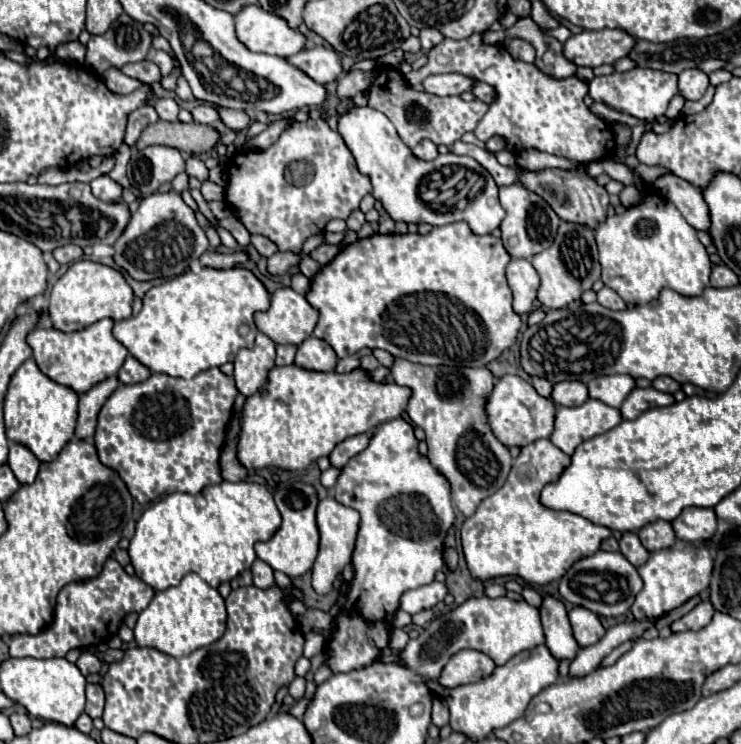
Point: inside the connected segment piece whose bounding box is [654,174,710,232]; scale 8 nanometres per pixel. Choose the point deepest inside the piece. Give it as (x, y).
(688, 199)

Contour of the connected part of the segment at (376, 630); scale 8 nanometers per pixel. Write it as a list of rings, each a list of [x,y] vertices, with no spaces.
[[[404,418],[386,420],[384,424],[378,424],[374,428],[372,438],[368,440],[368,448],[364,448],[364,452],[358,452],[352,460],[348,460],[348,464],[340,468],[334,486],[334,498],[360,514],[360,530],[352,556],[354,580],[348,592],[348,602],[344,604],[344,610],[336,616],[334,634],[328,640],[326,662],[332,672],[338,674],[350,672],[354,668],[364,668],[382,654],[388,644],[392,616],[398,610],[398,600],[402,592],[430,584],[434,580],[434,574],[444,566],[444,538],[456,520],[456,512],[452,506],[448,480],[444,480],[444,476],[436,472],[430,460],[420,454],[414,428]]]

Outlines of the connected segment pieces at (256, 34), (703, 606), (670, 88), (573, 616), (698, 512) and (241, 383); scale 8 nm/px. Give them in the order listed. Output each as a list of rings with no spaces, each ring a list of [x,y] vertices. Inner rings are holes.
[[[250,4],[242,8],[236,16],[238,40],[252,52],[264,52],[274,56],[292,56],[304,50],[306,36],[290,28],[282,16],[264,12],[260,4]]]
[[[702,600],[698,602],[688,614],[684,614],[680,620],[674,620],[670,624],[670,628],[674,632],[684,632],[684,630],[700,630],[704,628],[714,616],[714,606],[710,604],[710,600]]]
[[[634,68],[630,72],[614,72],[610,76],[596,76],[590,86],[590,96],[594,102],[604,102],[606,106],[626,112],[630,116],[642,118],[642,120],[656,120],[664,116],[668,102],[674,94],[678,94],[678,76],[668,72],[656,72],[652,68]]]
[[[572,608],[568,612],[568,618],[574,630],[574,638],[582,648],[596,644],[606,632],[600,624],[600,618],[594,612],[588,612],[586,608]]]
[[[684,508],[684,512],[672,520],[672,528],[678,538],[700,544],[716,534],[716,522],[712,508]]]
[[[262,332],[256,336],[254,348],[242,348],[234,360],[234,381],[238,392],[252,396],[268,382],[268,372],[274,368],[276,344]]]

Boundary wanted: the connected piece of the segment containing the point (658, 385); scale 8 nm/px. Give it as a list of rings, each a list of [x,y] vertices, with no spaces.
[[[658,376],[656,380],[652,380],[652,386],[660,392],[670,392],[670,394],[680,390],[680,384],[676,380],[672,380],[670,376]]]

